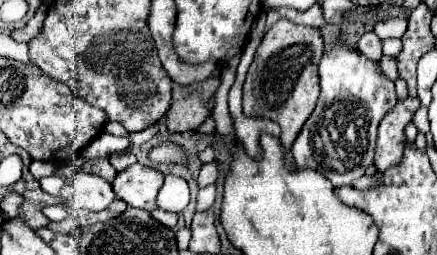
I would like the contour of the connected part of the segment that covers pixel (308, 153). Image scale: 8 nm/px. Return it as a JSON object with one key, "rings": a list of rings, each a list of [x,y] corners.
{"rings":[[[338,41],[330,51],[324,53],[320,61],[320,87],[322,87],[322,93],[318,97],[318,105],[308,117],[308,121],[304,123],[300,137],[296,137],[292,145],[292,157],[296,165],[310,167],[322,173],[326,179],[332,181],[334,187],[350,185],[352,181],[364,175],[366,167],[372,165],[378,123],[398,103],[394,83],[382,73],[380,65],[376,61],[370,61],[364,53],[360,53],[358,47]]]}

